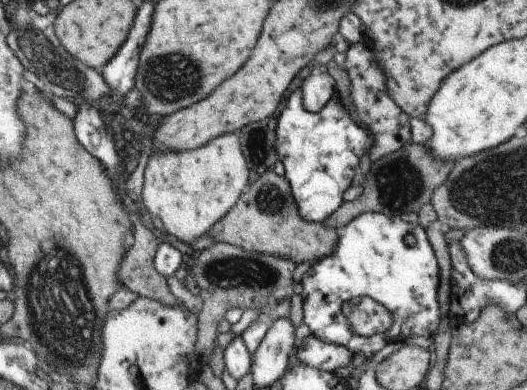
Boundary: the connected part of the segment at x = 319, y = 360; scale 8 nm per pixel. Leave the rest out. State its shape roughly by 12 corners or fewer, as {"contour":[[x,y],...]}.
{"contour":[[315,340],[296,348],[300,363],[327,372],[351,367],[345,347]]}

